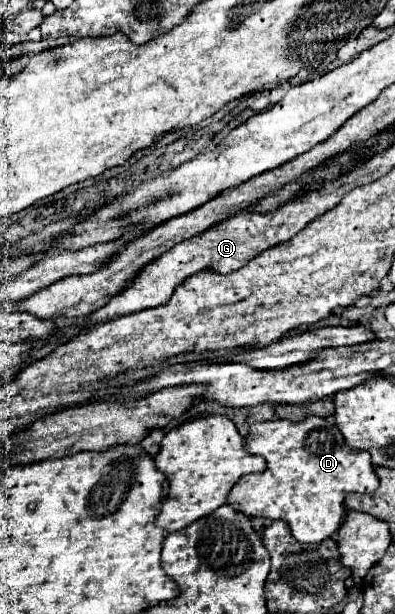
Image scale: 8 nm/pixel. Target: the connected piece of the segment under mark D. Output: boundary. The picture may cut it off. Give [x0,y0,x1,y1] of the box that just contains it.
[228,417,378,543]

